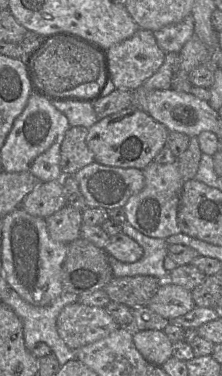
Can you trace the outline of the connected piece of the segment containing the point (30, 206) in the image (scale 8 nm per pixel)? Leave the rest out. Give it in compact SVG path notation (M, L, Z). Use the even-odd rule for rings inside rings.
M62 180L39 183L21 202L28 214L47 218L66 206Z

